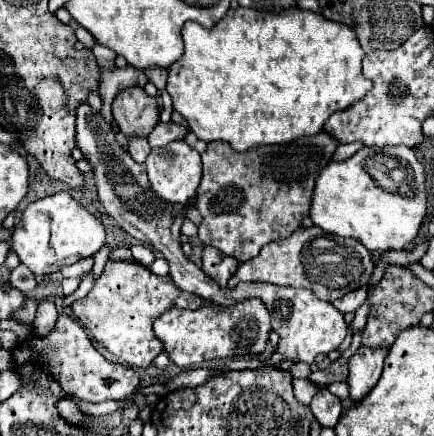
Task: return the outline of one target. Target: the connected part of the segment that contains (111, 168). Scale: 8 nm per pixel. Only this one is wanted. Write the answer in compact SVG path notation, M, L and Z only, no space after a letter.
M81 104L77 110L77 146L85 152L85 158L93 164L95 182L99 188L99 200L105 210L117 220L117 224L133 238L149 244L165 256L165 228L173 232L173 204L159 198L147 180L145 164L137 164L129 152L117 142L109 122L95 112L89 104Z

